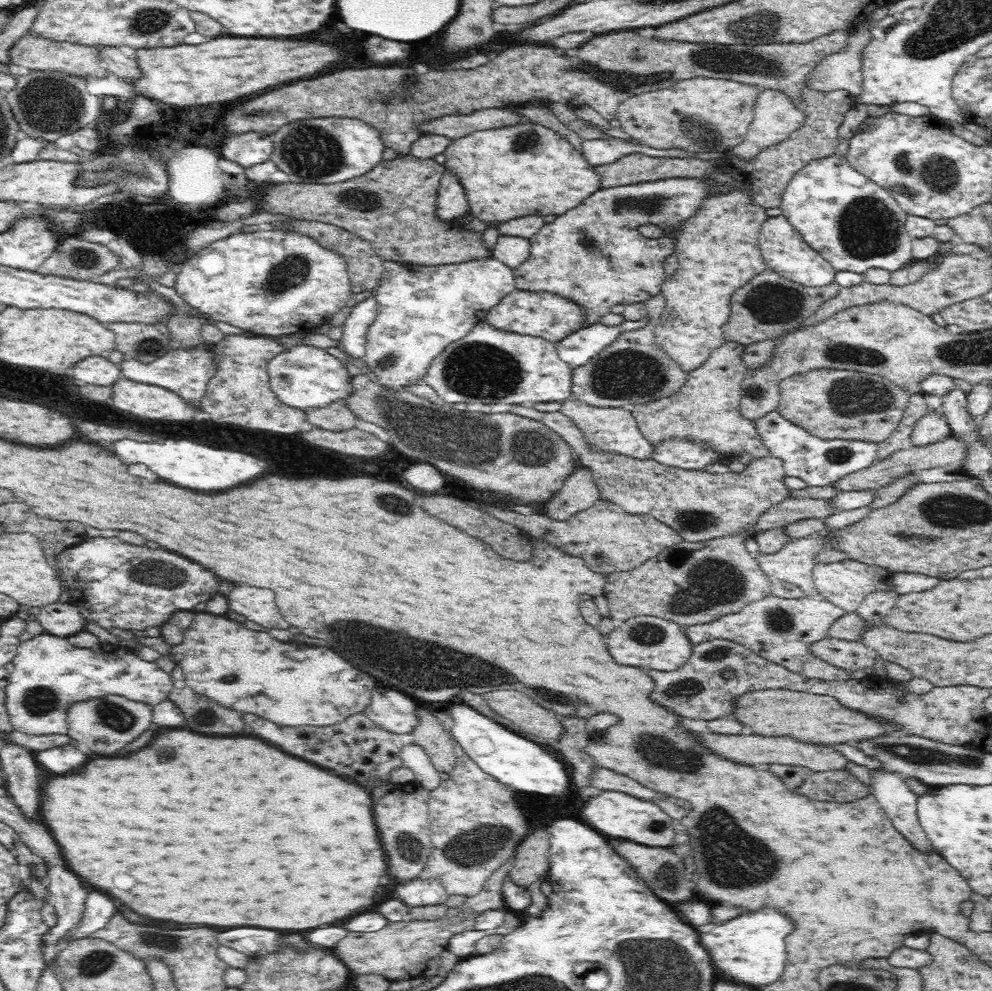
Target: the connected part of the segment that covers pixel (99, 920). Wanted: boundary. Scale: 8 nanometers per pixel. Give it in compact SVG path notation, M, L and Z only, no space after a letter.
M88 894L85 906L79 928L70 932L72 941L86 938L103 929L116 912L114 902L110 902L110 898L106 898L104 894Z

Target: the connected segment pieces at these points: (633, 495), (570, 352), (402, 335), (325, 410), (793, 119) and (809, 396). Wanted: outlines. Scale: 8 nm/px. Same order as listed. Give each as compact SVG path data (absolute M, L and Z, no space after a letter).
M508 404L502 407L501 410L515 416L537 420L546 425L550 430L554 430L556 434L559 434L571 446L573 454L577 457L578 465L593 470L596 484L601 490L602 499L611 500L630 514L646 513L652 515L656 520L676 531L682 541L689 543L708 540L714 541L724 537L750 534L750 532L756 530L758 521L761 520L764 514L768 513L773 506L789 499L794 492L788 485L788 482L785 481L787 474L783 469L782 461L770 457L768 454L762 458L752 459L751 463L746 465L745 470L741 473L728 471L727 473L714 474L706 470L682 470L660 465L654 459L634 461L628 457L592 453L586 449L586 445L582 444L582 437L579 436L578 430L571 424L570 419L564 416L564 414L560 414L560 412L540 412L529 404Z
M646 316L640 322L624 320L616 326L598 323L578 329L576 333L570 333L568 337L564 337L555 345L556 352L564 362L573 368L582 366L588 359L610 346L621 334L646 326L648 319L649 316Z
M478 258L468 262L446 263L440 266L418 266L396 261L383 261L383 274L372 291L376 304L376 318L367 330L365 354L367 380L375 388L393 396L394 393L410 392L407 388L423 383L433 360L461 338L468 336L485 314L500 304L508 294L516 291L513 268L497 258Z
M330 402L326 406L304 408L306 421L314 427L324 430L338 431L351 429L355 426L357 417L342 402Z
M760 90L753 109L754 120L750 123L745 140L732 151L746 159L783 142L802 126L802 113L778 91Z
M815 370L781 382L781 401L777 411L789 422L826 439L872 439L882 442L898 431L906 414L910 393L884 377L858 371Z

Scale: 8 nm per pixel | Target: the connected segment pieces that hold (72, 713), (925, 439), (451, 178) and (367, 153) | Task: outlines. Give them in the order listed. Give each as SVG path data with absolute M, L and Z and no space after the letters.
M104 694L71 703L66 708L64 721L66 721L66 736L84 742L90 750L112 754L120 750L124 744L132 742L140 732L144 732L150 726L152 711L144 703L137 703L114 694Z
M930 411L920 418L908 431L907 438L912 447L922 447L942 441L951 434L950 427L943 414L932 414Z
M444 165L438 191L438 211L442 218L463 217L471 213L468 197L460 177Z
M322 117L298 119L282 125L272 136L267 134L267 138L273 143L275 151L273 152L272 162L275 163L275 166L288 175L290 183L300 183L305 186L312 183L330 184L343 182L363 176L381 162L385 149L378 131L355 118Z

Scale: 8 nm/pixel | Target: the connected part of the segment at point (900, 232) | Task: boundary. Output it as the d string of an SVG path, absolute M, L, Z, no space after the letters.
M837 155L810 161L785 188L781 207L804 241L836 271L864 274L868 270L894 273L914 260L905 229L907 215L880 186L853 170Z

